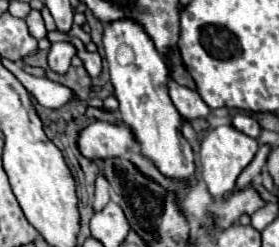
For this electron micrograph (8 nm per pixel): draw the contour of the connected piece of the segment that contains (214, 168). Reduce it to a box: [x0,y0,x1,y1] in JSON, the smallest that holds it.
[199,124,257,196]

